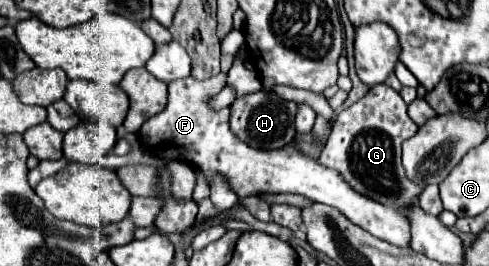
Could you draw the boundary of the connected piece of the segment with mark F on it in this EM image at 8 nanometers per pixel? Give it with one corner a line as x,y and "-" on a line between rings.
223,72
207,80
187,76
169,82
169,106
157,116
149,118
139,130
143,148
151,156
189,164
191,168
199,170
209,184
219,176
229,184
239,200
261,192
301,194
313,202
335,206
353,224
361,226
381,240
387,240
395,246
409,246
409,222
405,214
371,198
363,198
363,194
351,190
351,186
343,182
343,176
337,170
321,166
315,158
303,154
297,148
297,142
291,142
279,150
259,150
235,138
235,132
229,128
229,108
213,110
209,106
209,102
223,90
225,84
227,74

